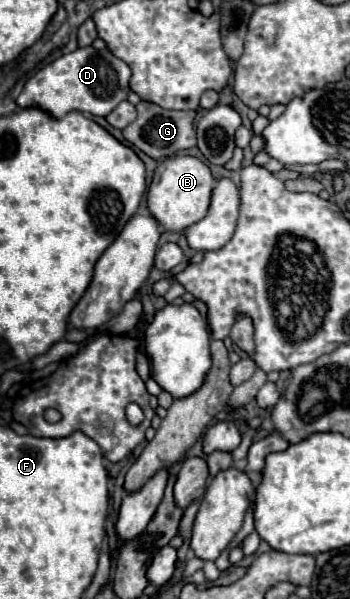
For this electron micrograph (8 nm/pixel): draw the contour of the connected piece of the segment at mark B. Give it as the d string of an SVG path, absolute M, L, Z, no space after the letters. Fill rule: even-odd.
M176 155L158 163L152 183L148 187L148 211L166 231L178 233L200 221L210 205L210 193L214 189L214 177L210 169L196 157Z

